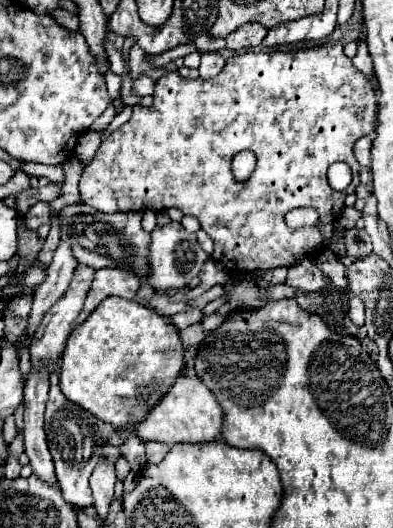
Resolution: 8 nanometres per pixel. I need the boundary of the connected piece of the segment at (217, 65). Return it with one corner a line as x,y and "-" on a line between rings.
203,53
201,57
201,65
199,65
199,77
201,79
211,79
215,77
225,65
225,59
219,53

